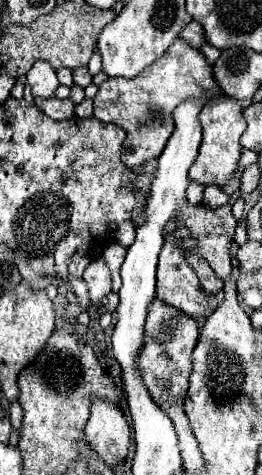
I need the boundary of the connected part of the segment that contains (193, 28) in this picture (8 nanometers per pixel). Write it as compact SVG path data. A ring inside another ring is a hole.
M196 21L188 23L188 25L184 27L184 31L180 33L180 37L182 37L184 41L188 41L192 47L200 47L200 45L206 43L206 39L204 39L204 29L202 29L200 23L196 23Z

